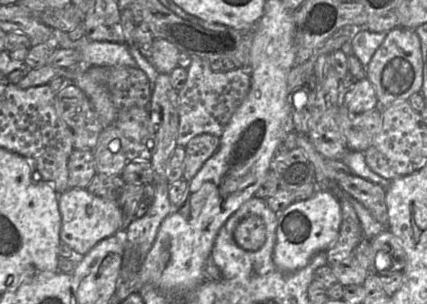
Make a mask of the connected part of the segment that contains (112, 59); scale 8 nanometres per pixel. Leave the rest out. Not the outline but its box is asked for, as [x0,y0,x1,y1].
[54,32,159,91]

